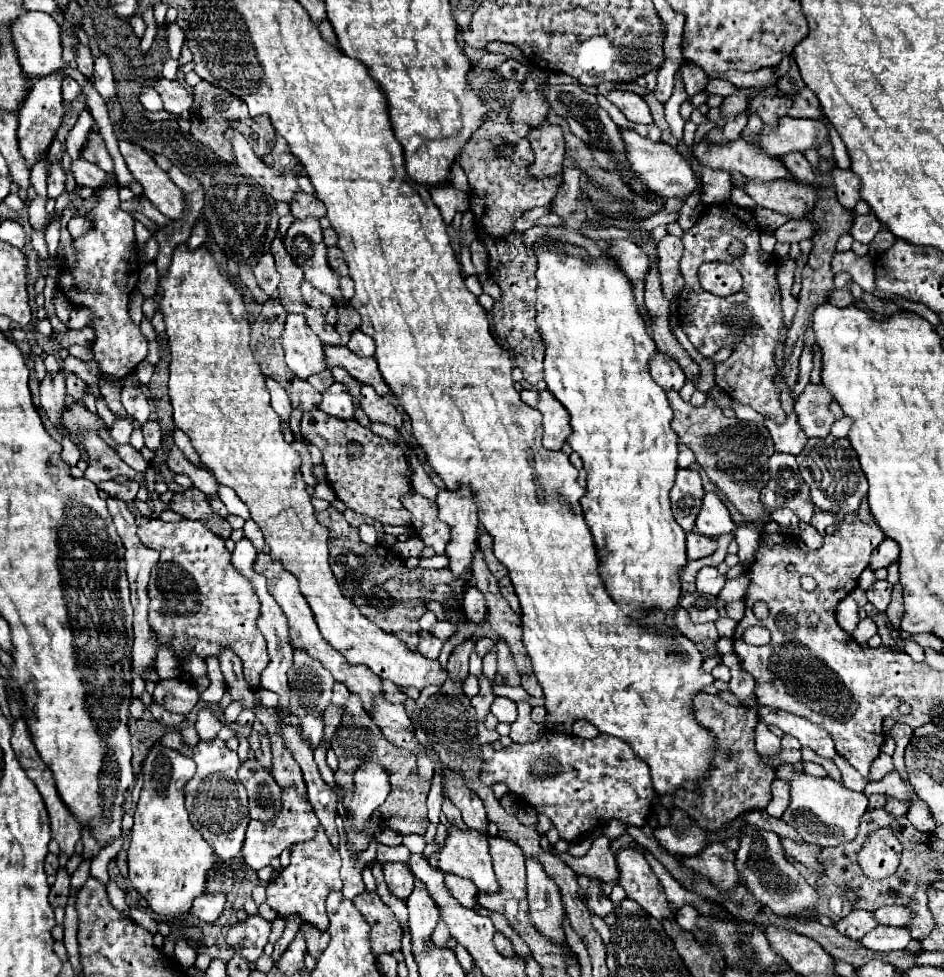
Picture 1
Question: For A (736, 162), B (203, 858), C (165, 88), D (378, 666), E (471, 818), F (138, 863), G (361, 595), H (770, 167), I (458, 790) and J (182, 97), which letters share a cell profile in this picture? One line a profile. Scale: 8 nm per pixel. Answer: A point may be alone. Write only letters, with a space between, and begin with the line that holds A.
A H
B F
C J
D
E I
G

